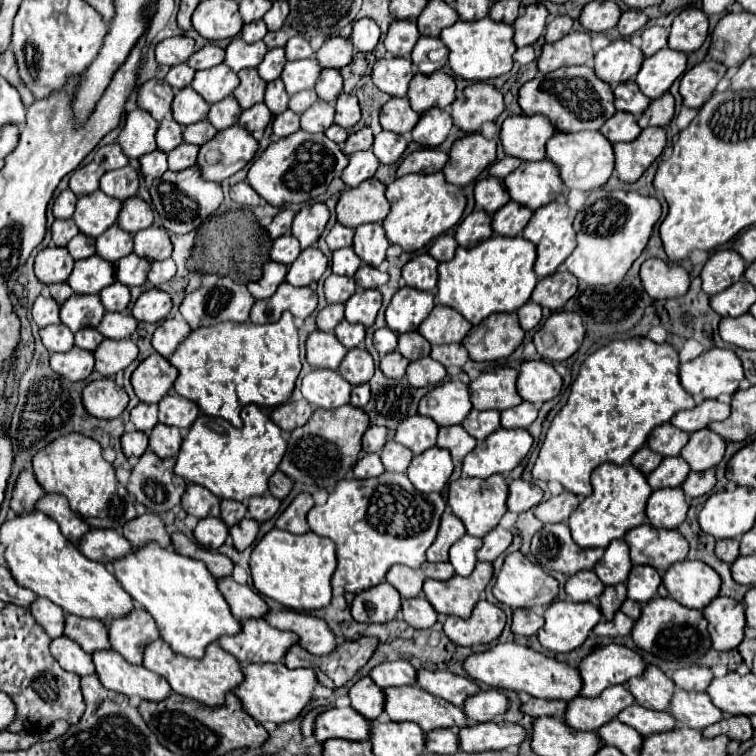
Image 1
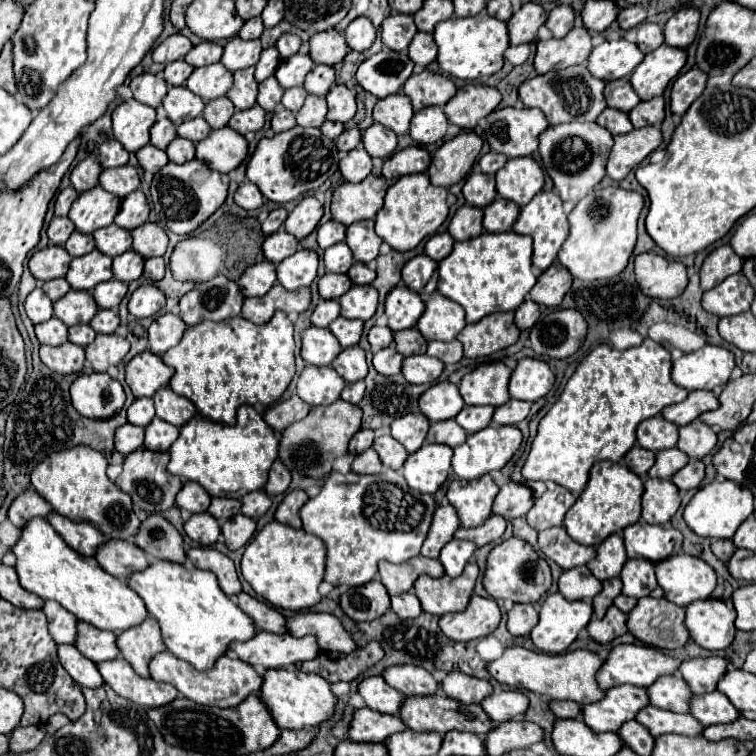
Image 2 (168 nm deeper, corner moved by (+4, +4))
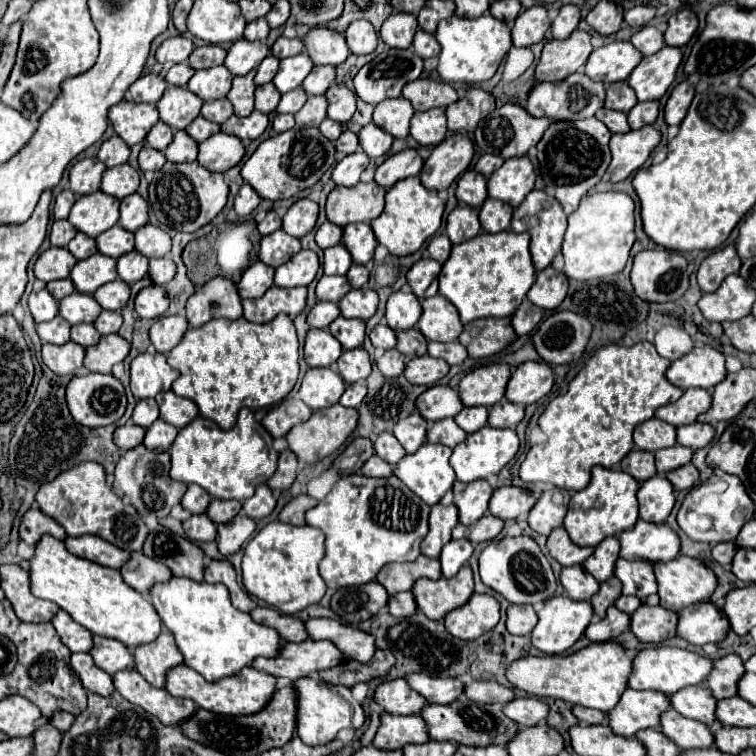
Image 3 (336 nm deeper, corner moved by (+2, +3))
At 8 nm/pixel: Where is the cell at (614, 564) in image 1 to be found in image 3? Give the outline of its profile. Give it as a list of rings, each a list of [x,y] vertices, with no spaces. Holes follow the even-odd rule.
[[[607,537],[595,547],[595,553],[585,561],[585,569],[597,579],[605,581],[615,571],[615,561],[619,559],[619,541],[617,537]]]

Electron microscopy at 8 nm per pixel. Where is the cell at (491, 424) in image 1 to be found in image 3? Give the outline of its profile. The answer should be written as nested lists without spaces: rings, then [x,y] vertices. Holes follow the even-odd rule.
[[[465,407],[457,417],[455,423],[465,431],[465,433],[475,433],[481,427],[487,425],[489,409],[487,407]]]

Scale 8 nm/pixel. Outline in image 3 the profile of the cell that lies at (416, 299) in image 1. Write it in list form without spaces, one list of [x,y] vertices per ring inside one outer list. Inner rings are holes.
[[[401,289],[401,291],[391,293],[391,297],[387,301],[385,319],[387,319],[389,327],[395,333],[399,333],[399,331],[415,327],[421,313],[423,313],[423,309],[421,309],[419,299],[409,289]]]

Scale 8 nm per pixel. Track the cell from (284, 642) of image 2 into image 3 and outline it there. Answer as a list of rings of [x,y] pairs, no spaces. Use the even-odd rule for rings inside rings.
[[[307,639],[305,643],[283,645],[277,659],[255,659],[253,667],[257,671],[295,681],[315,671],[335,667],[341,663],[341,659],[341,651],[331,641]]]

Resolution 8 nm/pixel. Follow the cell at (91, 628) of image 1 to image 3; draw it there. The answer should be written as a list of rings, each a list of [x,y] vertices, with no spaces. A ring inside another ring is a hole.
[[[93,637],[93,651],[89,651],[95,665],[107,671],[109,675],[133,667],[133,655],[131,651],[121,645],[117,639],[107,639],[107,637]]]

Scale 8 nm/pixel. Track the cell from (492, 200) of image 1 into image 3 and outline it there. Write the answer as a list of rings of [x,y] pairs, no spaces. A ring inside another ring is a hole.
[[[465,171],[457,181],[457,199],[471,207],[481,207],[487,199],[487,179],[477,171]]]

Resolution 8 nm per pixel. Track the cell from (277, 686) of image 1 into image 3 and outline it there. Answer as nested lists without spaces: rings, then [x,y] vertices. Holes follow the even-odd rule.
[[[297,679],[293,683],[297,687],[297,735],[307,743],[307,745],[319,745],[319,743],[329,743],[331,739],[337,737],[337,733],[345,727],[359,729],[365,721],[365,713],[361,703],[357,703],[351,695],[351,689],[343,685],[333,685],[325,683],[319,679]]]

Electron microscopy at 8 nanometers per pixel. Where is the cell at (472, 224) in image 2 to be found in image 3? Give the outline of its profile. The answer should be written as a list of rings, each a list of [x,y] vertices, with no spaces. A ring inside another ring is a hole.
[[[467,205],[455,207],[447,217],[445,231],[447,231],[447,237],[451,239],[451,243],[463,243],[463,241],[479,235],[481,225],[479,225],[477,209],[467,207]]]

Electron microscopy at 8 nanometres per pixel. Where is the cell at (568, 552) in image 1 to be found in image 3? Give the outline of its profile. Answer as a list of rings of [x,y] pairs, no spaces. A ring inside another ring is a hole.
[[[557,527],[549,533],[547,537],[547,549],[551,553],[553,559],[557,559],[563,567],[567,565],[577,565],[577,563],[585,563],[585,559],[589,559],[589,555],[593,555],[595,547],[579,547],[575,545],[567,531],[563,527]]]

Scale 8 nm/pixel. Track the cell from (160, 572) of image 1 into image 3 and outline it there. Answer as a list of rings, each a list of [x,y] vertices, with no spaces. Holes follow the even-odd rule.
[[[173,577],[169,583],[157,583],[149,589],[149,599],[163,625],[173,633],[185,665],[199,671],[207,681],[233,675],[259,655],[275,657],[281,637],[271,627],[255,623],[249,613],[237,611],[229,601],[229,591],[221,583],[199,583],[185,577]]]

